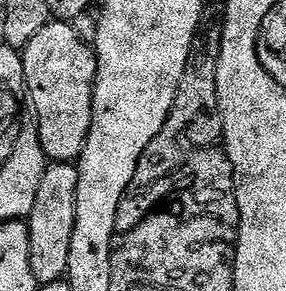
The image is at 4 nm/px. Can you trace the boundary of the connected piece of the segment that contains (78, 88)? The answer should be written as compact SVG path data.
M53 19L41 27L33 39L29 39L21 56L27 96L33 120L39 126L43 155L51 161L74 162L83 154L91 130L97 75L95 50L85 39L81 39L81 35L77 35L74 24Z

